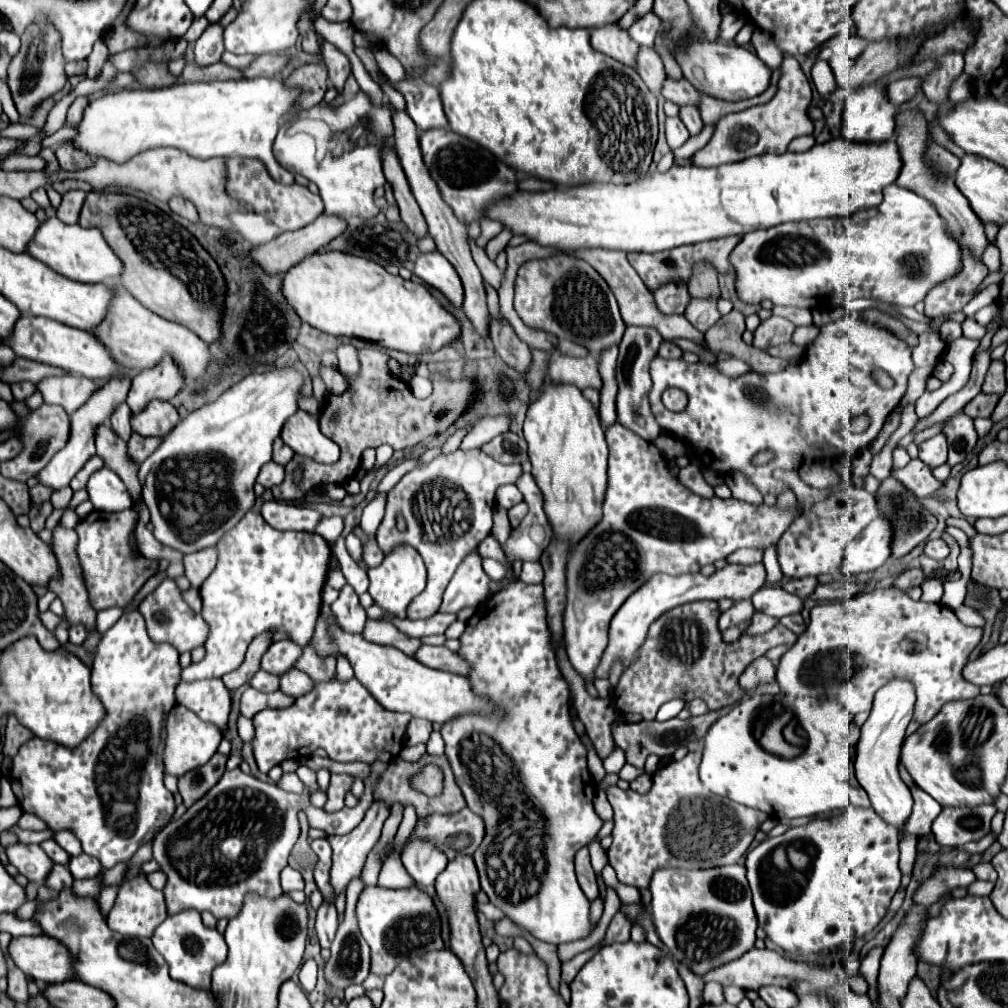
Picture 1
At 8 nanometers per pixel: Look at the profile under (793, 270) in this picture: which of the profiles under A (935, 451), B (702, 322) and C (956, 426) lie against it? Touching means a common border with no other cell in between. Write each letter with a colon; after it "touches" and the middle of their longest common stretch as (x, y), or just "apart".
A: apart
B: apart
C: apart

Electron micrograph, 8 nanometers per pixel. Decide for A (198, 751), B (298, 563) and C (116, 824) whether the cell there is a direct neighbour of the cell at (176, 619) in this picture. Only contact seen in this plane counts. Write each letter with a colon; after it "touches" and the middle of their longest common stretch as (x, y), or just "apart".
A: apart
B: touches (207, 628)
C: touches (151, 638)

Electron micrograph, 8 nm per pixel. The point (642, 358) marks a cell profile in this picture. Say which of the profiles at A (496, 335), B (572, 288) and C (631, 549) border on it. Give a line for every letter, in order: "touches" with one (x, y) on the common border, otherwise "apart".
A: apart
B: touches (622, 335)
C: touches (634, 432)

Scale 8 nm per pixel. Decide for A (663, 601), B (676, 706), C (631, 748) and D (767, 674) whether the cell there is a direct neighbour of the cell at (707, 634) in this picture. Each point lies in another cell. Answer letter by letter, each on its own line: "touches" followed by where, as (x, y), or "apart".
A: touches (658, 618)
B: touches (666, 702)
C: touches (720, 708)
D: touches (744, 670)

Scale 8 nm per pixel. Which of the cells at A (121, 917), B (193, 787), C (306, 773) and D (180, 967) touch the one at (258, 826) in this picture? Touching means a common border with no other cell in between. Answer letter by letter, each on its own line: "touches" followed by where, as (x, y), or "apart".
A: touches (164, 902)
B: touches (208, 790)
C: touches (309, 788)
D: touches (186, 908)

